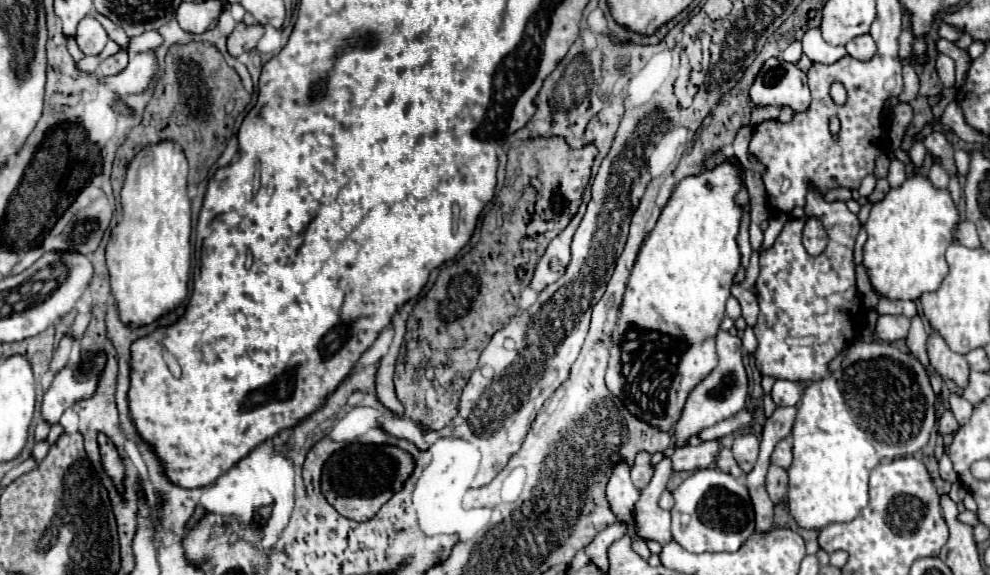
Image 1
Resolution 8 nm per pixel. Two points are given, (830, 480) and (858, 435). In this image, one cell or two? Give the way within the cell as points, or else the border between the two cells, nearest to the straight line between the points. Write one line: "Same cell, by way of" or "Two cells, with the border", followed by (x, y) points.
Same cell, by way of (839, 455)

